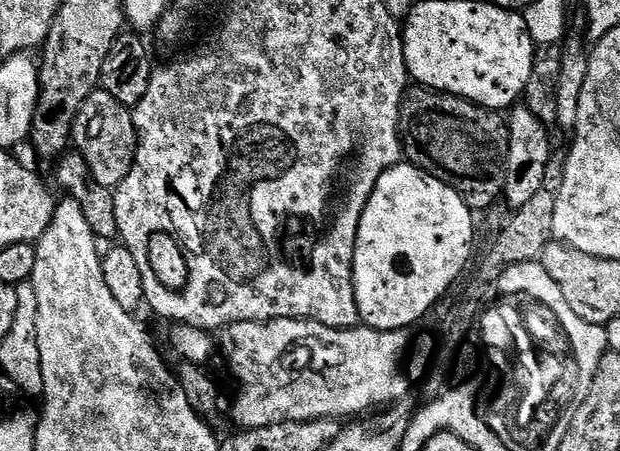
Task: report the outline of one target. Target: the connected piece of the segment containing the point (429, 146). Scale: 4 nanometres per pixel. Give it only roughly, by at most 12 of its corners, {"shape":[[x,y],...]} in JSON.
{"shape":[[444,92],[398,116],[405,159],[470,196],[501,197],[510,129]]}

